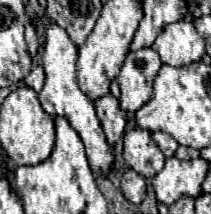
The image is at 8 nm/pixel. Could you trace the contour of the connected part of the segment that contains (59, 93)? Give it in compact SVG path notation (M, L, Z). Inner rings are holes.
M47 23L45 45L43 45L43 55L41 55L43 69L45 69L45 85L43 85L43 91L39 93L39 101L47 115L51 115L53 119L65 117L69 121L69 125L79 133L79 137L85 145L85 153L87 153L91 171L97 175L107 175L111 169L111 163L113 163L113 151L103 135L103 127L95 113L93 101L79 87L77 53L79 51L77 51L75 43L71 43L71 37L67 35L67 31L63 31L63 27L59 27L57 23Z

